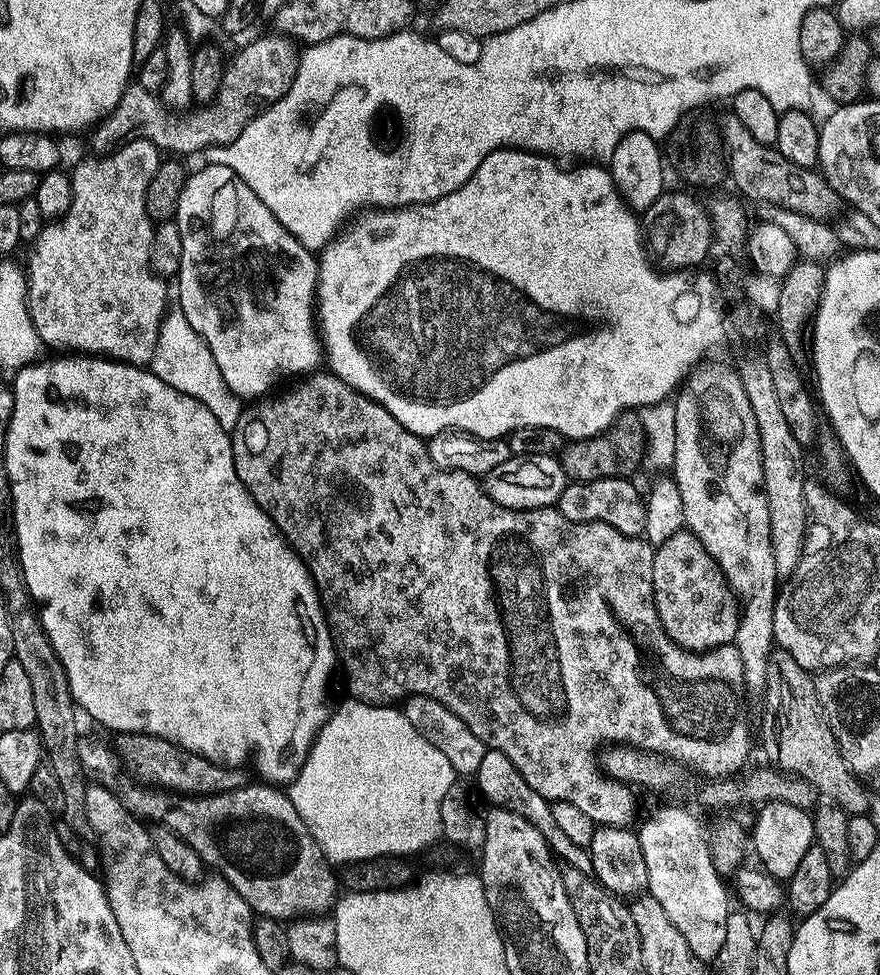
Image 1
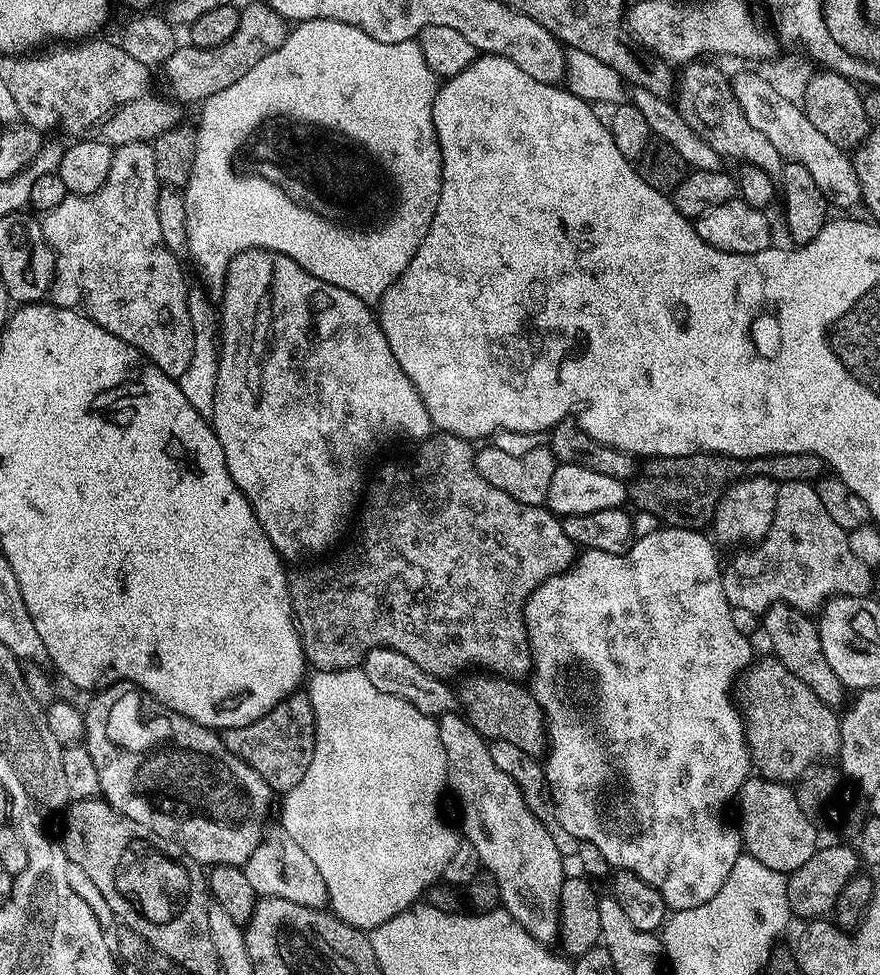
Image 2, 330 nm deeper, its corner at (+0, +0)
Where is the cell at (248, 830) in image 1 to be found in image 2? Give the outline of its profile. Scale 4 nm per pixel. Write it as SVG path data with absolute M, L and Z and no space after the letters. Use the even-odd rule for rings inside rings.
M110 684L107 688L101 688L96 696L89 702L84 712L84 740L90 750L90 758L94 758L94 766L98 770L98 782L100 783L100 796L108 801L109 806L118 810L126 818L134 818L134 822L146 826L146 830L154 830L162 838L174 842L190 858L194 858L201 866L213 866L220 864L233 864L243 866L248 859L258 850L258 846L264 843L264 815L272 804L274 793L270 785L266 783L242 758L234 758L230 750L220 741L219 735L213 729L202 726L174 710L158 703L153 696L148 695L136 684Z

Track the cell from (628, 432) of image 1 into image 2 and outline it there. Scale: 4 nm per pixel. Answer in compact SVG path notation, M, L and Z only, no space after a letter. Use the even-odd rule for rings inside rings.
M714 452L654 456L643 461L642 471L627 485L628 500L633 509L654 514L665 525L704 530L711 525L720 495L731 484L745 480L747 476L746 460L734 456L718 456Z

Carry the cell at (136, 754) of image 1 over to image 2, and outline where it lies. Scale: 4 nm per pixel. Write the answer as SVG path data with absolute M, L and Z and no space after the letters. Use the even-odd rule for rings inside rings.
M297 690L287 696L281 704L276 704L269 712L262 714L262 718L246 726L223 729L219 738L226 750L234 754L234 758L242 758L242 762L246 762L246 766L250 766L254 774L261 776L271 786L273 793L287 794L294 790L294 786L298 786L298 782L302 782L302 774L306 774L310 758L314 758L314 706L307 691Z

